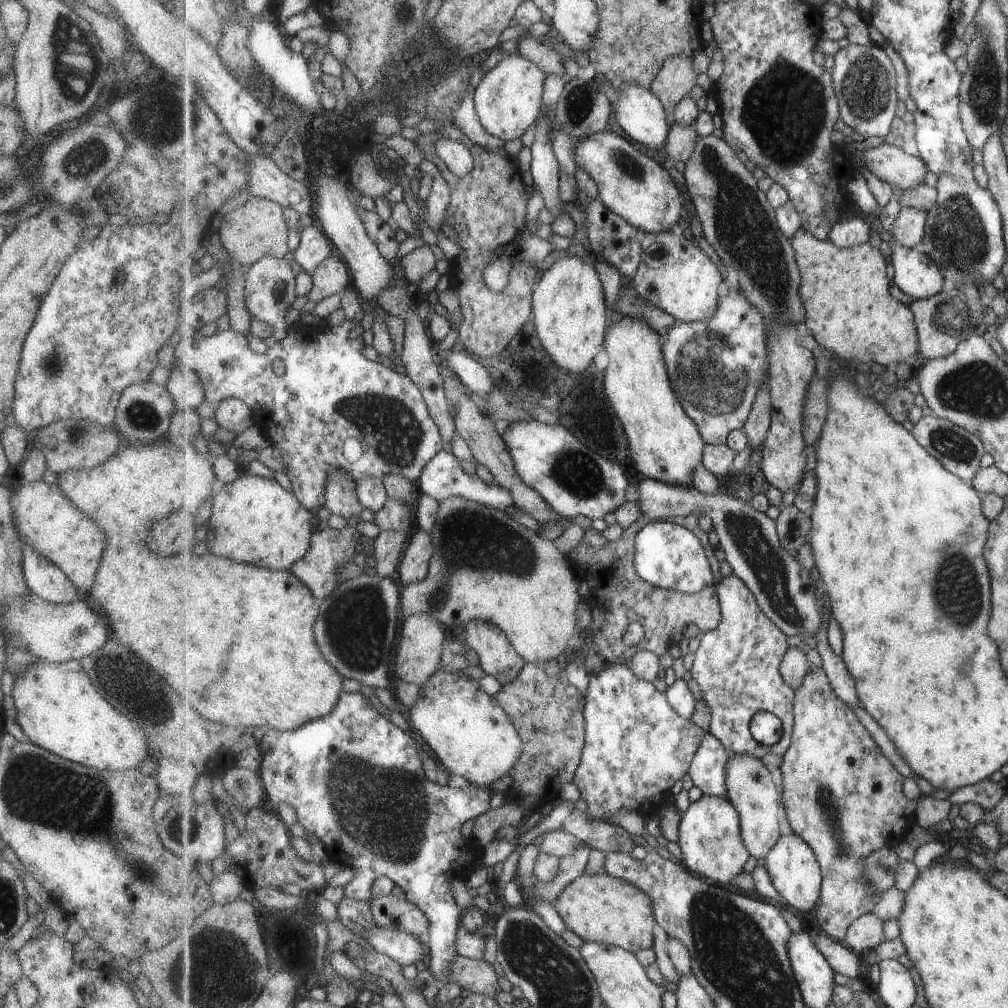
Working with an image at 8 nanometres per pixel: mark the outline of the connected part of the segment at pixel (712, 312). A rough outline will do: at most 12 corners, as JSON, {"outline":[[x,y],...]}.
{"outline":[[680,229],[643,234],[633,282],[683,323],[717,314],[723,274]]}

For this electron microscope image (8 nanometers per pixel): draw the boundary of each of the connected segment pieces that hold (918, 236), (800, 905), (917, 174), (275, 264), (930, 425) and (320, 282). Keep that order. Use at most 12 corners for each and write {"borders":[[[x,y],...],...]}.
{"borders":[[[902,207],[894,242],[907,248],[924,239],[927,211]],[[785,830],[765,862],[775,888],[803,912],[819,904],[822,868]],[[889,144],[863,151],[862,161],[901,191],[930,171],[921,156]],[[264,257],[248,268],[249,313],[277,341],[297,297],[290,262]],[[937,416],[914,425],[917,440],[947,470],[970,481],[984,442]],[[339,250],[311,277],[310,305],[347,290],[354,280]]]}

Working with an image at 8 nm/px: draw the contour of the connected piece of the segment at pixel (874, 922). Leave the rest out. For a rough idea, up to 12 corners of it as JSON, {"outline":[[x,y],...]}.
{"outline":[[872,913],[848,928],[845,944],[862,955],[884,940],[884,922]]}

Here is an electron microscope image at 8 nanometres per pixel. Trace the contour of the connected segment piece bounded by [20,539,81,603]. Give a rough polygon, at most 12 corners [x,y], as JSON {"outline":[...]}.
{"outline":[[23,544],[29,593],[52,603],[81,596],[59,568]]}

